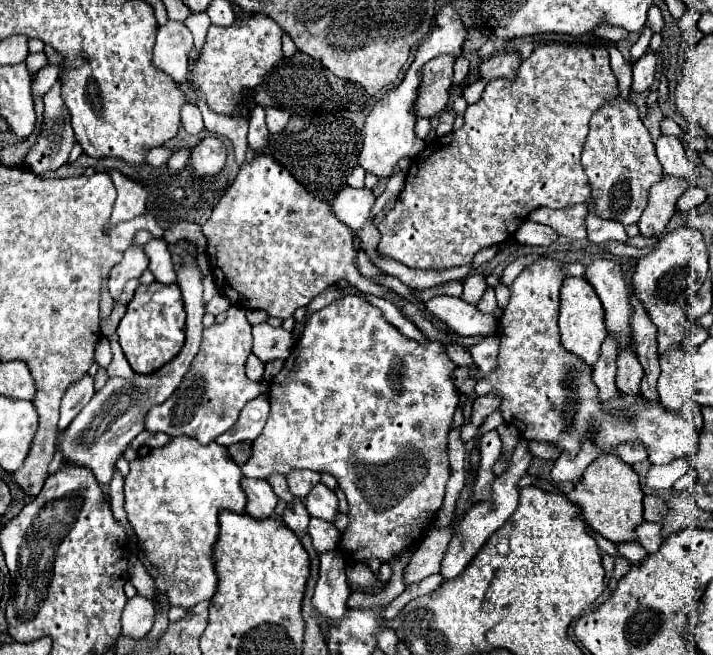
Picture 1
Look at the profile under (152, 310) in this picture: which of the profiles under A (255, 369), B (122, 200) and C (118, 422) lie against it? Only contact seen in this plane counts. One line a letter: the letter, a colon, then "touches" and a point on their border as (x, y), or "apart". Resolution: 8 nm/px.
A: apart
B: apart
C: touches (184, 338)

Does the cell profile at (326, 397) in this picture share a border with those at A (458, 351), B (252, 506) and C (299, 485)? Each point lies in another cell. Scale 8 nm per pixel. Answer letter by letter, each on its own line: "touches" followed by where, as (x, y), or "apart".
A: touches (448, 355)
B: touches (254, 477)
C: touches (303, 468)

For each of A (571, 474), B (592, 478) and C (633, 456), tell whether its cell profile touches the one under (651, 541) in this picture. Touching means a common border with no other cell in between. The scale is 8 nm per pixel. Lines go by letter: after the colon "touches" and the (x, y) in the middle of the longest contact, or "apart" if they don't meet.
A: apart
B: touches (635, 529)
C: apart

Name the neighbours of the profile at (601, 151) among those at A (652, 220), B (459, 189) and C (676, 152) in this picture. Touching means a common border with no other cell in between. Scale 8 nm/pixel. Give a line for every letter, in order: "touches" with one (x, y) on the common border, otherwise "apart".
A: touches (647, 197)
B: touches (584, 144)
C: touches (657, 159)

